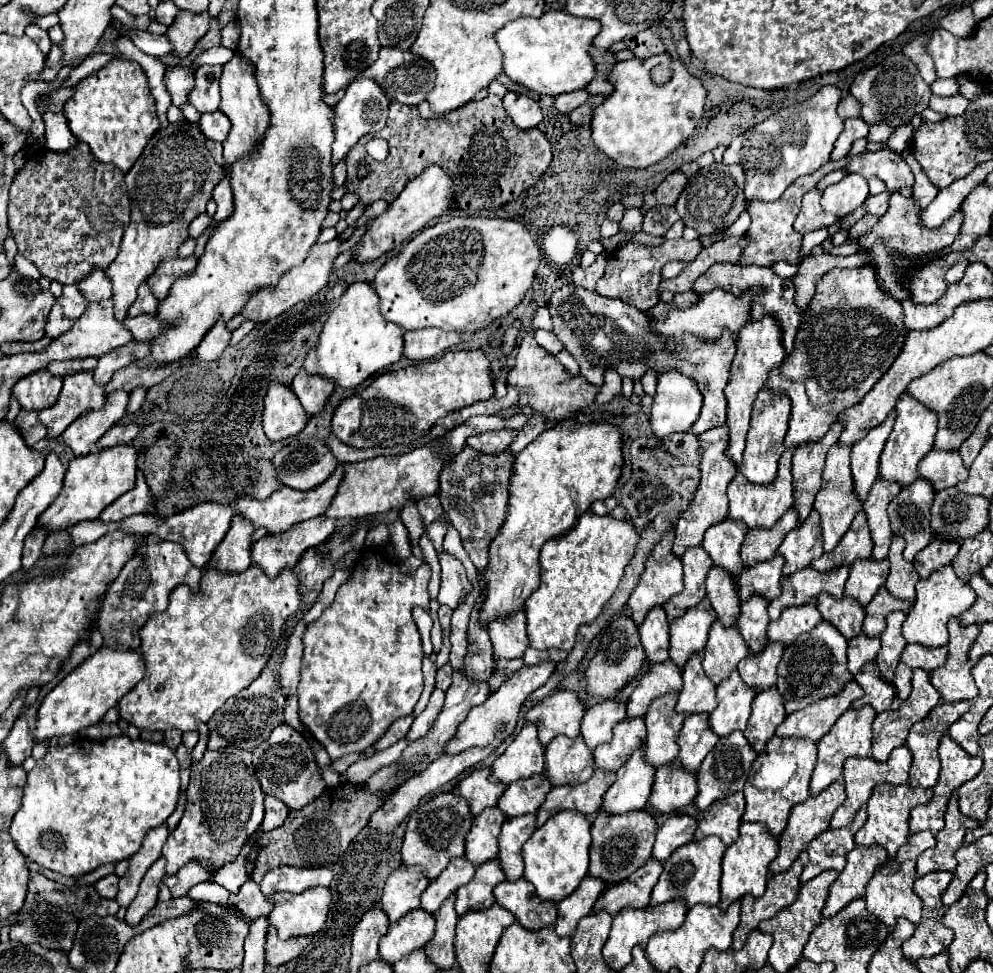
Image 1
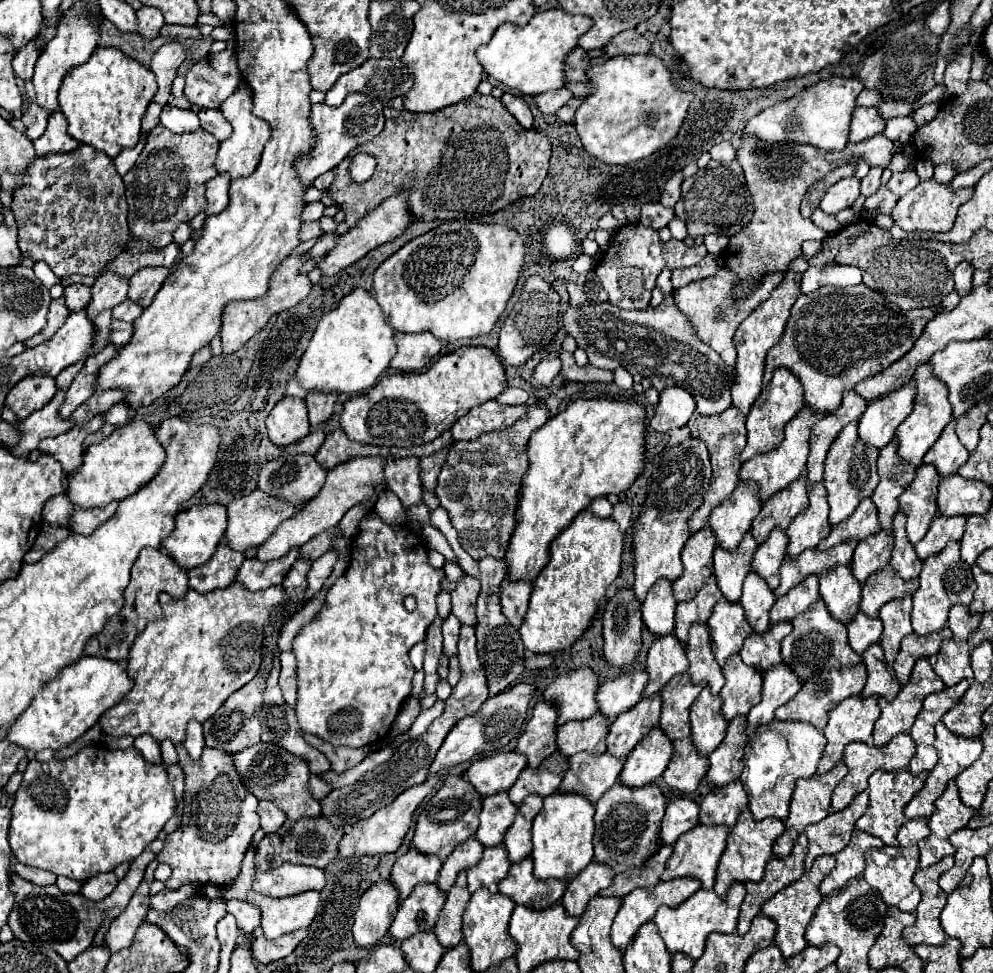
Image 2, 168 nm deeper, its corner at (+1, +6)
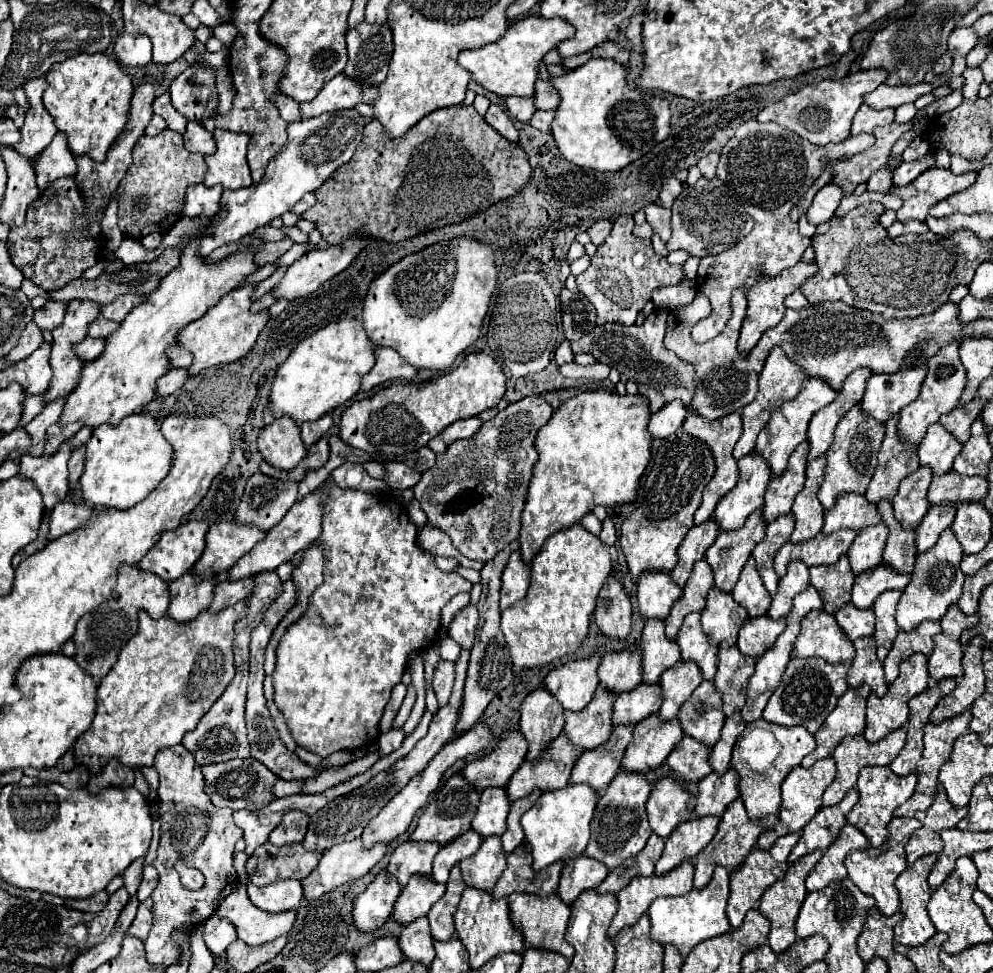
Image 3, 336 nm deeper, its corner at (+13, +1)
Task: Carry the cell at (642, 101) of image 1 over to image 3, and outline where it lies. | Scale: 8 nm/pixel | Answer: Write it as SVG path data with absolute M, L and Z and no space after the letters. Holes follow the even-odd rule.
M591 59L575 71L553 77L551 83L561 97L551 123L551 135L561 157L573 165L595 171L619 171L649 153L669 135L671 111L667 99L629 89L625 67L615 61Z

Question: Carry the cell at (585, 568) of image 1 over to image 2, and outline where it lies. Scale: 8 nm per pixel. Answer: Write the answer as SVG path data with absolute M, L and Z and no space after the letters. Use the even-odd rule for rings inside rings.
M583 510L553 542L551 560L533 584L529 610L519 628L525 650L535 654L565 650L589 628L609 584L617 578L625 536L613 518L599 518Z

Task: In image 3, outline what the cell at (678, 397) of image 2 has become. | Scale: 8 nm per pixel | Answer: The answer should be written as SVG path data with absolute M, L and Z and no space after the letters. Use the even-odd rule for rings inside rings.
M671 401L659 413L651 415L649 433L659 439L669 437L683 425L685 417L687 417L687 407L681 401Z

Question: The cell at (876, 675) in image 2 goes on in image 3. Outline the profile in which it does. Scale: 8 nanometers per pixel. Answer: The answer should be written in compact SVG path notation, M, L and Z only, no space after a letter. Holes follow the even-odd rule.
M861 637L855 643L855 659L851 663L851 669L847 673L849 687L859 687L867 683L873 693L885 695L887 693L887 681L883 675L883 665L875 655L875 639L873 637Z

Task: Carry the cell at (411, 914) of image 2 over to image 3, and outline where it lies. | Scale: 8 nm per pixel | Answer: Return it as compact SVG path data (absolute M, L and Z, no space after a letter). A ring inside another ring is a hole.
M413 875L409 883L401 889L401 895L393 909L393 919L407 925L423 915L443 897L445 885L433 881L433 877Z

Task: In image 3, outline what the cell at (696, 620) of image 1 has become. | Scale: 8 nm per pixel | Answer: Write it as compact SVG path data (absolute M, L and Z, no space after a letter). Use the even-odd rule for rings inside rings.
M701 559L695 563L693 573L691 573L691 577L683 589L683 599L673 605L669 617L665 619L665 623L667 623L665 633L669 639L675 639L675 635L677 635L687 613L705 609L707 593L711 587L713 587L713 571L711 571L709 563L705 559Z

